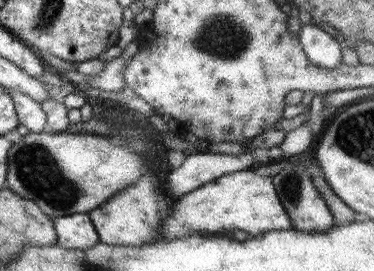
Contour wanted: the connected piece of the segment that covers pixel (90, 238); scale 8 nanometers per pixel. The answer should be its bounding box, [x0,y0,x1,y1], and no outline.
[52,213,98,250]

